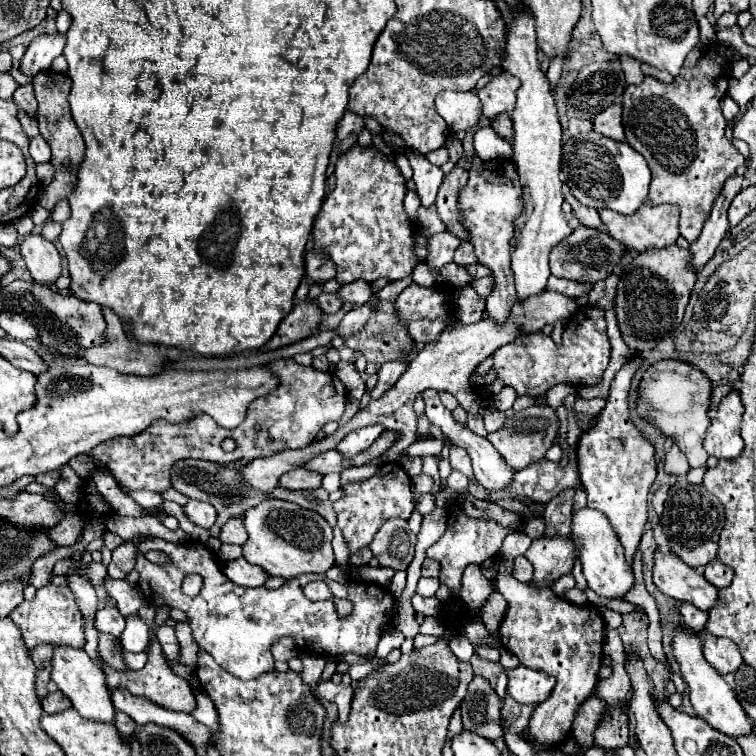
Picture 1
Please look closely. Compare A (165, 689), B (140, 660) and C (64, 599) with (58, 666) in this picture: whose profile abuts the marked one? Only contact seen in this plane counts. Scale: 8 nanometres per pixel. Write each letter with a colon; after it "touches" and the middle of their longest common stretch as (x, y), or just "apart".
A: touches (104, 678)
B: apart
C: touches (69, 645)

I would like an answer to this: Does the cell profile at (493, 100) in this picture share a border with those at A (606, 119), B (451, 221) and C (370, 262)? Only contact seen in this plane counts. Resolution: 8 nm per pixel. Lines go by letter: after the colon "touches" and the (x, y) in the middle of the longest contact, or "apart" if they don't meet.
A: apart
B: apart
C: apart

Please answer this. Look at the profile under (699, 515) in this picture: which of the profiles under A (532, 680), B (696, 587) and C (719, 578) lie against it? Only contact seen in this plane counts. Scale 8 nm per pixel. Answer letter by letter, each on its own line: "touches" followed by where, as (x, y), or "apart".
A: apart
B: touches (685, 562)
C: touches (708, 563)

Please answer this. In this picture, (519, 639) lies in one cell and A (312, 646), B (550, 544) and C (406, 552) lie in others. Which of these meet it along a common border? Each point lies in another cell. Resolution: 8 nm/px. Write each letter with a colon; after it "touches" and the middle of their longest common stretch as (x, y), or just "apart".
A: apart
B: touches (538, 586)
C: apart

